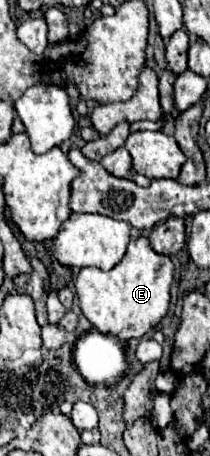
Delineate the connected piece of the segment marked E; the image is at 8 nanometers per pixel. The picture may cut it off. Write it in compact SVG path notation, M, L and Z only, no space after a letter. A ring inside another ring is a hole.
M144 236L130 240L122 262L112 270L104 272L98 268L82 268L78 272L74 286L80 310L90 324L104 334L112 334L120 340L142 338L168 312L172 272L172 260L152 252L152 246Z

